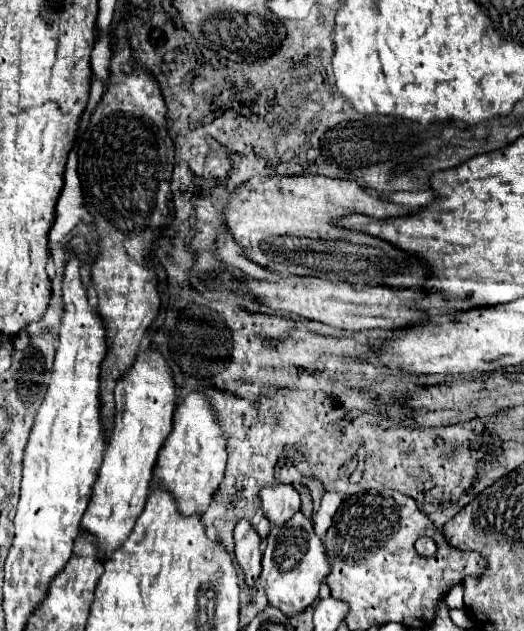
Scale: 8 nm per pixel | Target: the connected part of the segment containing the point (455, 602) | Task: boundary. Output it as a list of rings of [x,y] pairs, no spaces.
[[[462,584],[454,586],[446,596],[444,596],[444,604],[452,610],[452,608],[464,608],[462,604]]]

